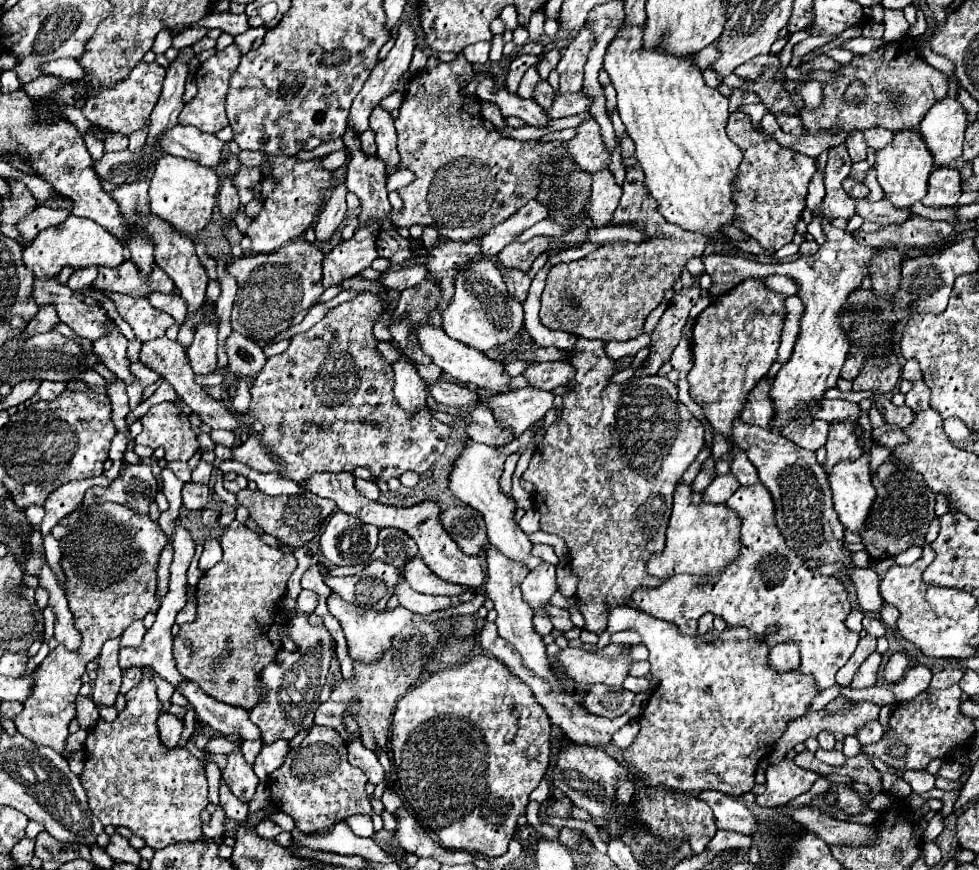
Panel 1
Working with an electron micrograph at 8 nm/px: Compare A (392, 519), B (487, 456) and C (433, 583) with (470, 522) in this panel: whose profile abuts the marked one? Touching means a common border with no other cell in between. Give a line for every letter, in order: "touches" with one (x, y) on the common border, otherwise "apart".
A: touches (453, 539)
B: touches (480, 515)
C: apart

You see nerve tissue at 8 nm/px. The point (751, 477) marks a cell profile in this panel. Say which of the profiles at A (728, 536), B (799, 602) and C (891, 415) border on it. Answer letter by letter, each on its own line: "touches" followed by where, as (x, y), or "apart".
A: apart
B: touches (749, 485)
C: apart

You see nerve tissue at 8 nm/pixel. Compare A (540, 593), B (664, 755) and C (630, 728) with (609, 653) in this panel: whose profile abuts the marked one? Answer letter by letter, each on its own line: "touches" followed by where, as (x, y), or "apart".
A: apart
B: touches (647, 650)
C: apart

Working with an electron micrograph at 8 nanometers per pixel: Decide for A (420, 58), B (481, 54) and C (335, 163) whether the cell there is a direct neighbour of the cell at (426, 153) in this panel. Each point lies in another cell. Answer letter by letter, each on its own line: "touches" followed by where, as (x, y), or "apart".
A: touches (423, 69)
B: touches (468, 60)
C: apart

